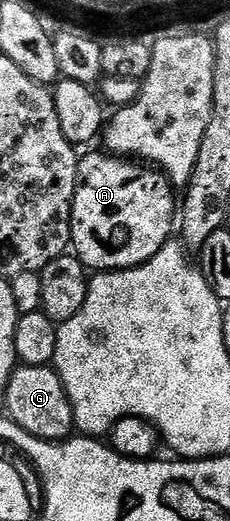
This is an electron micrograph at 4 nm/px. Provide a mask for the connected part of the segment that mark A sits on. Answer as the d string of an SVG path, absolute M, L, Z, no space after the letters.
M99 152L100 154L88 154L79 159L76 164L76 191L74 192L74 200L72 201L72 245L71 249L76 250L76 254L80 257L80 262L84 266L89 266L89 271L103 272L105 270L129 270L135 266L141 266L146 260L150 260L167 244L174 234L174 219L178 214L178 202L172 199L174 193L173 187L167 178L155 169L149 168L144 164L137 164L132 160L125 160L115 157L107 152Z

